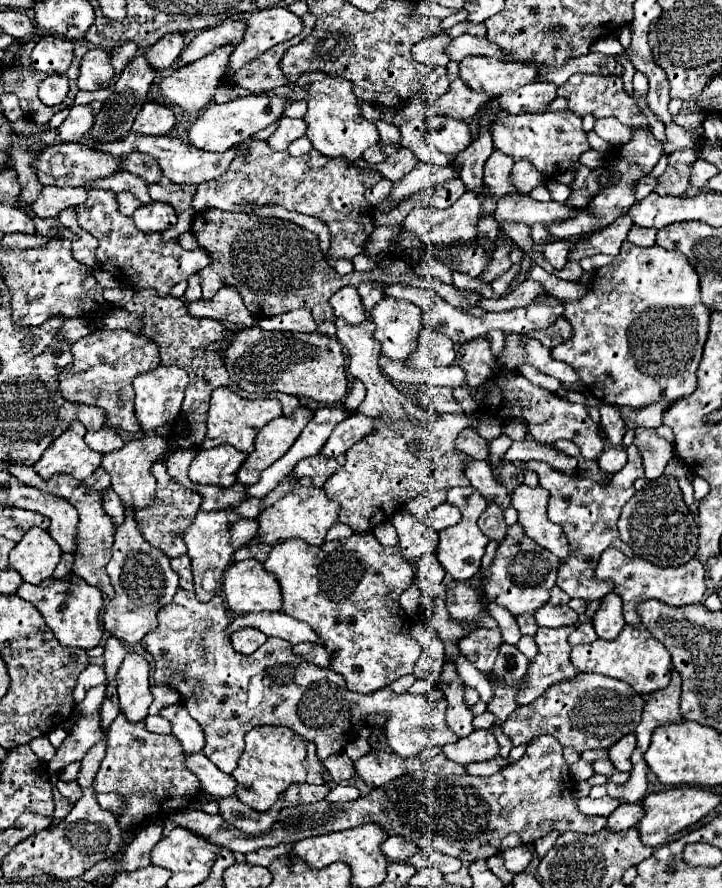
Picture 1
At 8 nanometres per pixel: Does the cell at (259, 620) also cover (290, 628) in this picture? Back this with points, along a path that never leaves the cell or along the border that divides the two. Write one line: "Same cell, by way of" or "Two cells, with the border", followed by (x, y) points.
Same cell, by way of (275, 626)

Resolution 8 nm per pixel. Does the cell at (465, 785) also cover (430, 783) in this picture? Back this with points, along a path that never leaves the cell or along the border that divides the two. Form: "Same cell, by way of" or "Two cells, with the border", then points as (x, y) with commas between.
Same cell, by way of (448, 780)

